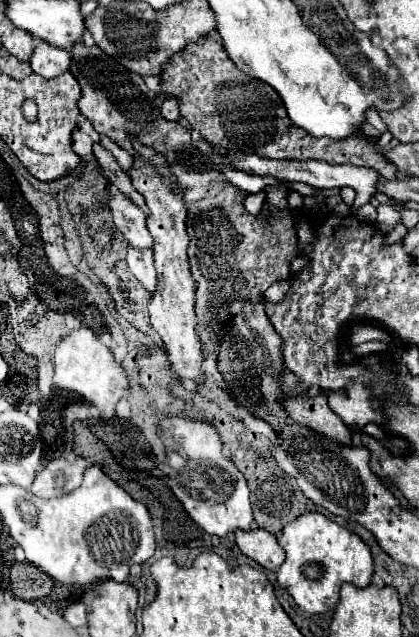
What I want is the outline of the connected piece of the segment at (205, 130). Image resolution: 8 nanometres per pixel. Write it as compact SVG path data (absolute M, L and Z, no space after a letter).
M214 35L190 41L182 51L174 53L172 57L174 59L168 59L160 73L162 93L168 97L178 97L182 101L180 117L188 123L192 131L196 131L212 145L234 155L256 153L268 159L318 159L338 165L350 163L370 167L378 171L384 179L398 177L398 169L384 161L384 157L376 151L374 141L370 139L360 135L352 135L344 141L330 141L326 137L316 139L310 137L304 129L290 123L278 93L270 85L252 79L240 69L236 69L236 65L226 55L222 43Z

